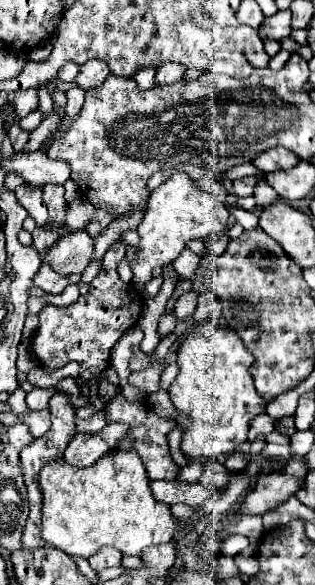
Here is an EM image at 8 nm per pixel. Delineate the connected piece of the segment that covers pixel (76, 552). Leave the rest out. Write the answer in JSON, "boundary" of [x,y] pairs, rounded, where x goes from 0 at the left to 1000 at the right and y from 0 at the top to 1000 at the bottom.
{"boundary":[[[378,771],[352,781],[314,785],[314,795],[289,795],[276,802],[244,802],[200,788],[156,791],[130,805],[130,918],[225,952],[283,956],[321,935],[365,935],[390,949],[448,952],[454,938],[537,928],[575,904],[568,887],[543,880],[537,863],[492,856],[473,832],[479,822],[435,774]]]}

